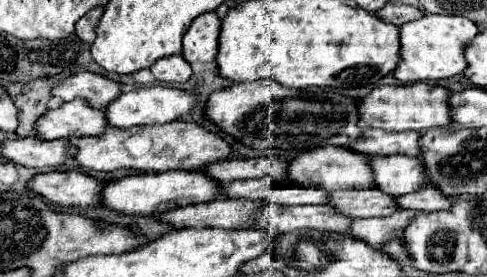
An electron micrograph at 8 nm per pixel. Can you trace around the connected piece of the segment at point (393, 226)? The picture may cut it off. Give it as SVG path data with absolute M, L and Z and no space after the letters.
M401 210L385 218L355 218L349 234L371 242L371 246L383 246L389 238L401 234L409 222L413 222L413 210Z

